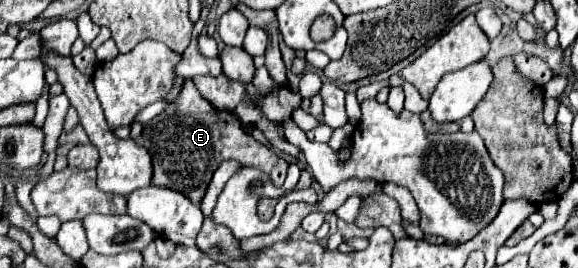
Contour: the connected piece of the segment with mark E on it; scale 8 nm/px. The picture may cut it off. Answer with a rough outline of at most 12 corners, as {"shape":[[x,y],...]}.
{"shape":[[191,79],[143,127],[153,185],[203,201],[225,159],[283,185],[289,163]]}

